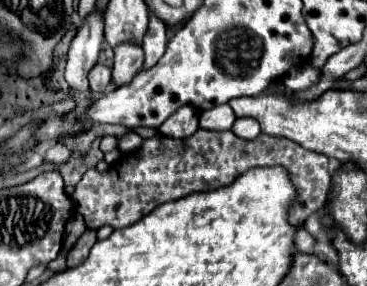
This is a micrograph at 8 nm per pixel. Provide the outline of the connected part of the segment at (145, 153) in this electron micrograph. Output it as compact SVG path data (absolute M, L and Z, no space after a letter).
M197 129L187 139L171 139L159 133L151 139L145 139L141 149L123 155L105 173L89 169L75 185L71 199L89 229L99 229L103 225L121 229L133 225L161 203L175 201L191 193L221 189L225 185L231 185L233 179L253 167L273 165L281 165L297 189L297 199L293 199L289 207L289 221L295 227L301 227L301 223L311 213L319 211L327 203L331 185L331 175L327 169L329 159L325 155L307 151L285 137L273 137L265 133L259 133L251 141L237 137L233 131Z

